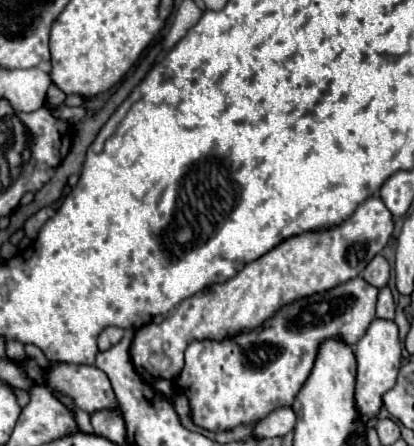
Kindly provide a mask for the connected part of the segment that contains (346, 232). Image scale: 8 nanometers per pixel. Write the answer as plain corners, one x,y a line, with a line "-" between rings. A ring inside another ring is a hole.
368,198
340,226
328,228
324,232
306,232
306,234
292,236
292,238
284,240
280,246
276,246
274,250
270,250
262,258
246,264
228,282
212,284
210,288
202,290
200,294
194,294
192,298
186,298
178,306
178,310
174,308
170,318
166,318
162,324
148,324
148,326
140,328
136,332
136,336
134,336
134,342
132,342
132,360
134,360
134,364
138,368
142,368
144,372
148,372
150,376
154,376
154,378
166,378
166,380
176,378
182,372
184,350
186,350
186,346
190,342
194,342
194,340
224,340
224,338
232,338
234,334
242,334
246,330
256,330
258,326
262,326
262,322
266,322
266,318
272,318
282,306
286,306
290,302
296,302
300,298
306,298
310,294
330,290
330,288
334,288
338,284
344,284
344,282
360,276
362,270
366,268
366,264
388,244
388,240
392,236
392,230
394,230
392,214
384,206
384,202
380,198
-
152,354
168,356
170,358
170,368
168,370
152,368
150,366
150,356

